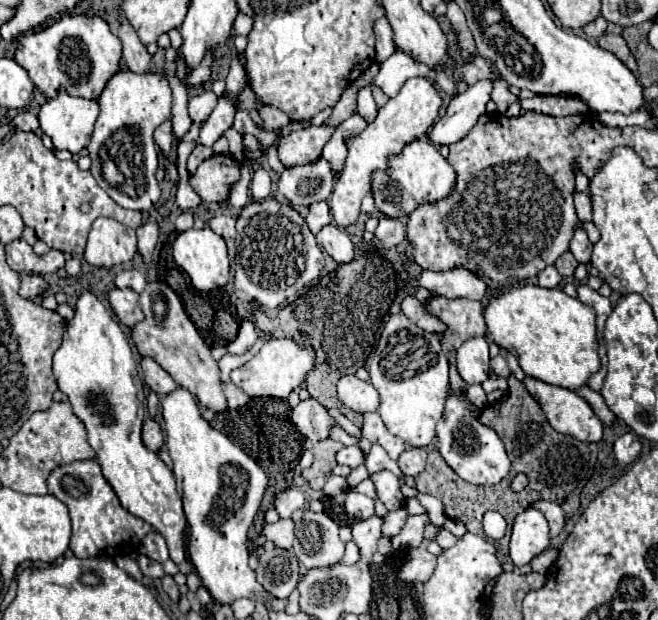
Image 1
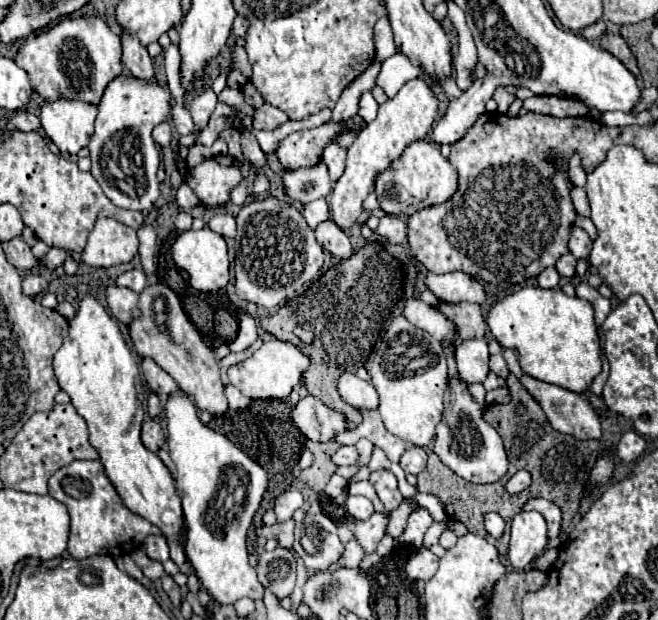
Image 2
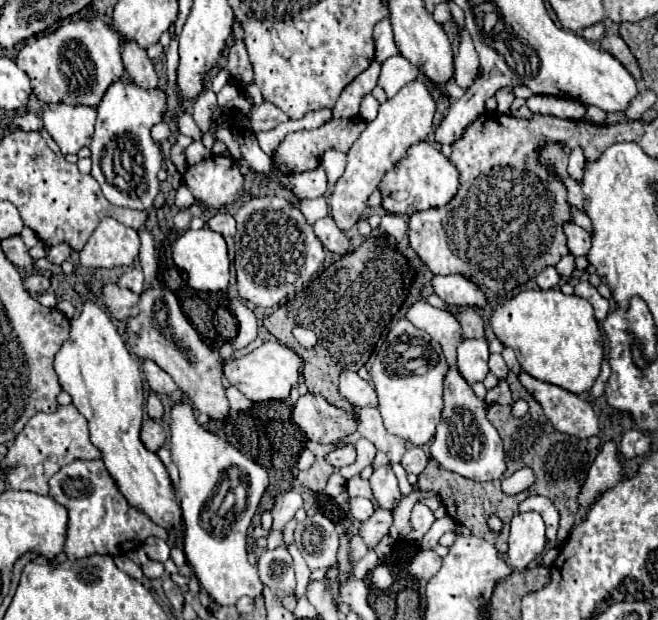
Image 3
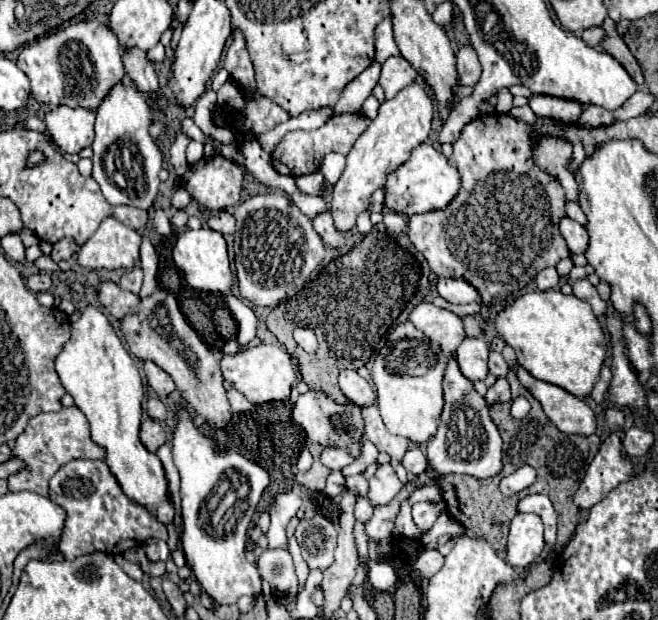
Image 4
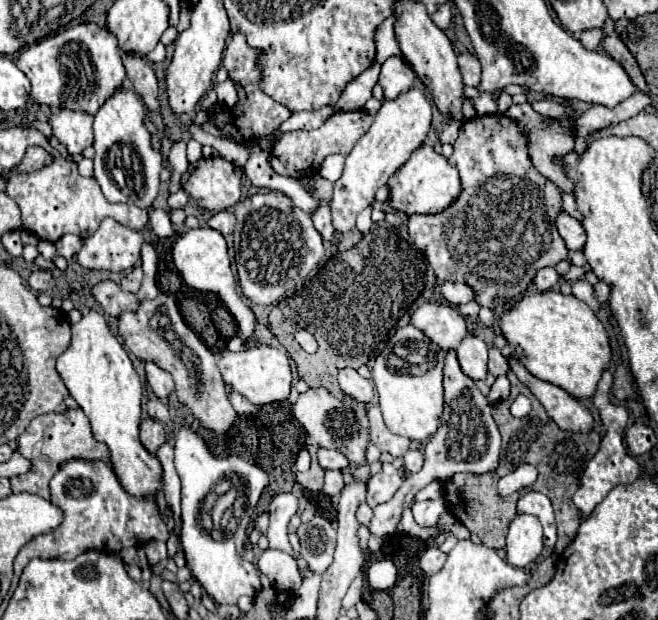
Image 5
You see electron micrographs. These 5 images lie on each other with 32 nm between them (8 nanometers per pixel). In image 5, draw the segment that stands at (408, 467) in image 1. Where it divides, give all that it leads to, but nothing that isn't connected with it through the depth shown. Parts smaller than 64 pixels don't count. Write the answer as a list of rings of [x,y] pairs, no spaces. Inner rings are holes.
[[[414,446],[414,448],[410,448],[408,450],[408,454],[404,456],[404,466],[406,466],[406,470],[408,472],[420,472],[420,468],[424,466],[424,456],[422,456],[422,452]]]

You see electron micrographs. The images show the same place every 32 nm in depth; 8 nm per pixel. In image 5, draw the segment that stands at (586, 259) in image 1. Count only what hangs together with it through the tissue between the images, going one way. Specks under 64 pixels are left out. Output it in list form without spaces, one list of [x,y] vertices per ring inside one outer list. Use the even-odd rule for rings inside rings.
[[[562,212],[556,220],[558,232],[564,238],[568,250],[584,250],[586,244],[586,232],[582,228],[582,224],[578,220],[574,220],[572,216],[568,216],[566,212]]]

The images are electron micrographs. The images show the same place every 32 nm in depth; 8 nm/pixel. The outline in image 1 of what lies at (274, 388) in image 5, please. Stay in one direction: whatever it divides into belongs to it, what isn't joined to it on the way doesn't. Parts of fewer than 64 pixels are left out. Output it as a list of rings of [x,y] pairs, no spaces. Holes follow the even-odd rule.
[[[268,338],[262,350],[244,366],[236,368],[230,378],[248,396],[270,396],[286,400],[292,390],[300,388],[306,376],[316,368],[316,352],[310,344],[298,344],[292,338]]]

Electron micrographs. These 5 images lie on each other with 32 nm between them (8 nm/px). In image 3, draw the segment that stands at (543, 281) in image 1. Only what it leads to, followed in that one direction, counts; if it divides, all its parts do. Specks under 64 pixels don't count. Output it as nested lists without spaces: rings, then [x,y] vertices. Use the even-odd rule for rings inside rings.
[[[544,268],[538,276],[536,276],[536,282],[542,290],[548,290],[548,288],[556,288],[558,282],[560,282],[560,274],[556,272],[556,268]]]

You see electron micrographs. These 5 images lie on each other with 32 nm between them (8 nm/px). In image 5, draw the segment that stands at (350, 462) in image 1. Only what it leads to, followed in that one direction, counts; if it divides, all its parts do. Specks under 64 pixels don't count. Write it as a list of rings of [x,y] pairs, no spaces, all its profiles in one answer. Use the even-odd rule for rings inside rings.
[[[320,448],[318,462],[322,468],[330,468],[330,470],[342,470],[348,466],[348,458],[340,450],[328,450],[328,448]]]

